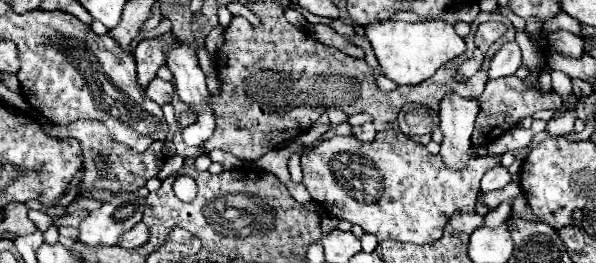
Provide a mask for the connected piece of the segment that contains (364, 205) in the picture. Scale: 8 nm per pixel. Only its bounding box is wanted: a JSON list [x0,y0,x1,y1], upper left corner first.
[302,128,500,244]

